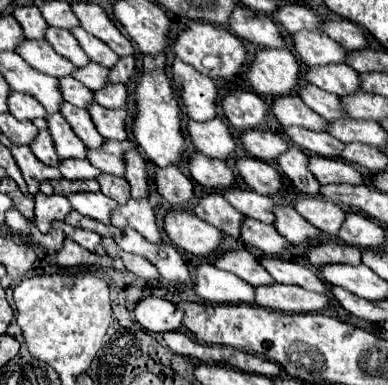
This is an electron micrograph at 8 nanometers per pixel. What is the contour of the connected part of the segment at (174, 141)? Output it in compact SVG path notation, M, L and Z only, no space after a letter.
M155 54L143 58L143 72L137 78L137 116L133 122L133 134L145 156L159 168L177 166L183 162L183 152L187 148L187 140L181 130L181 108L177 104L175 92L171 88L171 80L167 76L167 56Z

